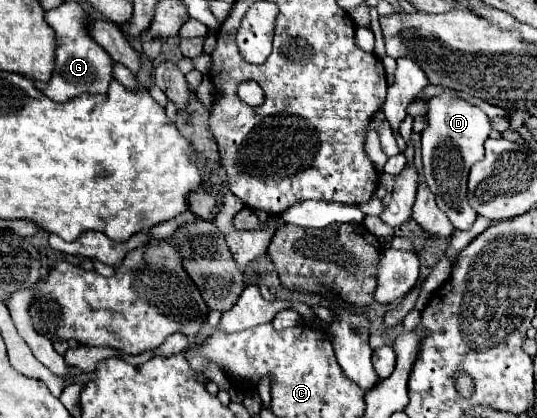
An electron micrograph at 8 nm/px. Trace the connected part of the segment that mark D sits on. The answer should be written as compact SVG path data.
M449 92L429 100L427 122L429 124L421 134L425 184L433 192L437 206L449 216L451 224L457 230L469 230L477 212L467 204L467 176L469 168L483 158L483 142L489 138L491 122L485 112Z

